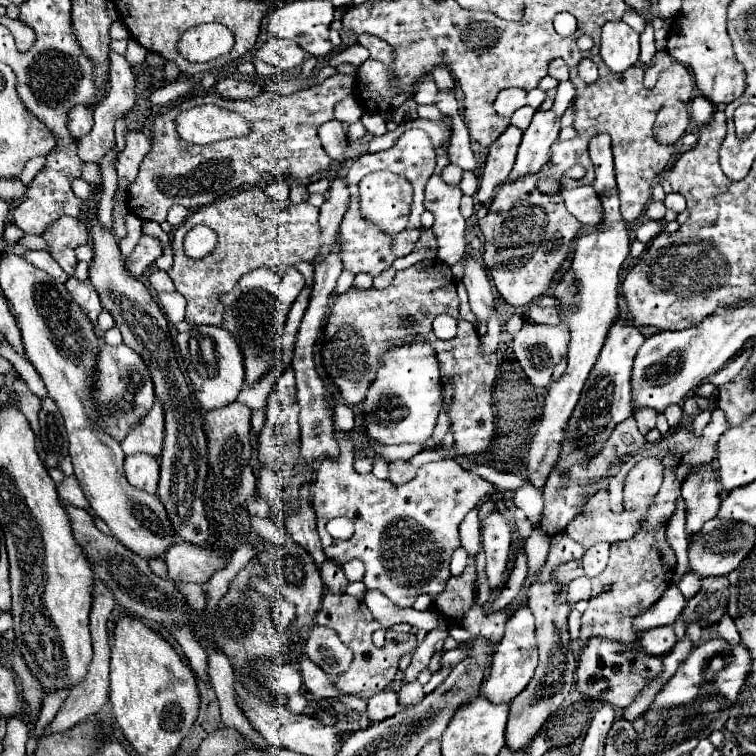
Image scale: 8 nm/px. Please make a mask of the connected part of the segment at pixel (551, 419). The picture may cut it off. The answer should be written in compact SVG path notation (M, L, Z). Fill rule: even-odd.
M606 133L594 135L588 143L588 153L596 167L594 189L600 193L600 199L602 199L604 223L596 231L576 239L572 267L566 271L562 281L554 287L554 297L560 299L560 305L558 305L560 319L562 319L562 323L570 325L572 339L568 345L568 367L560 379L552 381L548 385L542 421L538 425L538 431L536 431L530 451L528 451L528 465L526 465L528 479L536 489L544 487L554 463L558 461L558 453L562 451L562 441L566 439L564 437L566 421L570 419L570 413L574 411L574 407L578 403L584 381L586 381L590 369L594 367L598 353L604 345L606 333L618 315L618 283L620 283L618 271L630 253L630 229L626 227L626 221L620 215L610 135L606 135Z

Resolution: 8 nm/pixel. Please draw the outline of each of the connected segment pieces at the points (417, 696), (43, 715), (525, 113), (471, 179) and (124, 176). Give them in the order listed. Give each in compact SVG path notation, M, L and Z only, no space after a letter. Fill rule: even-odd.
M414 681L414 683L404 683L402 689L398 691L398 701L400 701L402 707L410 707L410 705L422 701L424 695L426 695L426 693L422 691L422 685L420 685L418 681Z
M58 689L58 691L52 691L52 693L48 693L44 697L44 707L42 707L38 723L36 723L36 737L42 733L44 725L50 723L50 719L56 715L56 711L60 709L60 705L68 697L68 691L70 689Z
M518 109L514 115L512 115L512 125L516 125L518 129L528 129L530 121L532 121L532 115L534 115L534 109Z
M466 171L466 173L464 173L464 179L462 179L462 183L460 183L460 189L462 189L464 195L474 195L474 193L478 191L478 177L476 177L474 173Z
M126 129L124 137L126 137L126 147L124 147L122 153L118 153L118 165L116 165L118 185L120 185L122 193L126 193L128 185L136 179L136 173L138 173L138 167L140 167L142 159L152 149L150 139L144 137L142 133L138 133L138 131L128 131Z

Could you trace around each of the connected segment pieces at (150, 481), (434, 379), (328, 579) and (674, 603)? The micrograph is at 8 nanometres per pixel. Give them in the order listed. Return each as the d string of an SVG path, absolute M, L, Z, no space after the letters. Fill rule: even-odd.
M144 453L130 455L124 461L124 473L126 473L126 479L130 481L130 485L134 485L136 489L156 493L158 477L160 477L158 459L144 455Z
M410 341L390 345L390 353L382 359L374 383L370 385L360 413L364 415L366 435L382 445L426 443L430 439L438 413L442 411L442 375L438 359L428 341Z
M328 559L328 561L320 567L320 573L322 573L322 581L324 581L324 585L326 585L328 591L332 591L332 593L342 593L342 591L346 589L346 585L348 585L346 575L344 575L344 571L342 571L342 565L338 565L336 561Z
M670 585L658 603L654 603L648 611L644 611L634 619L634 631L642 633L646 629L672 625L684 607L686 607L684 595L680 593L680 589Z

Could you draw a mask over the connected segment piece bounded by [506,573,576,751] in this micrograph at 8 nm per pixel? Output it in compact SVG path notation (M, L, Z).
M554 573L550 575L546 583L534 581L530 585L528 607L532 609L536 617L536 639L538 639L540 661L530 685L510 703L510 717L506 725L506 745L512 751L522 751L532 743L532 739L540 733L546 719L562 705L564 697L568 695L574 683L574 671L576 671L576 655L570 649L570 635L568 635L570 605L566 601L566 587L558 587Z

